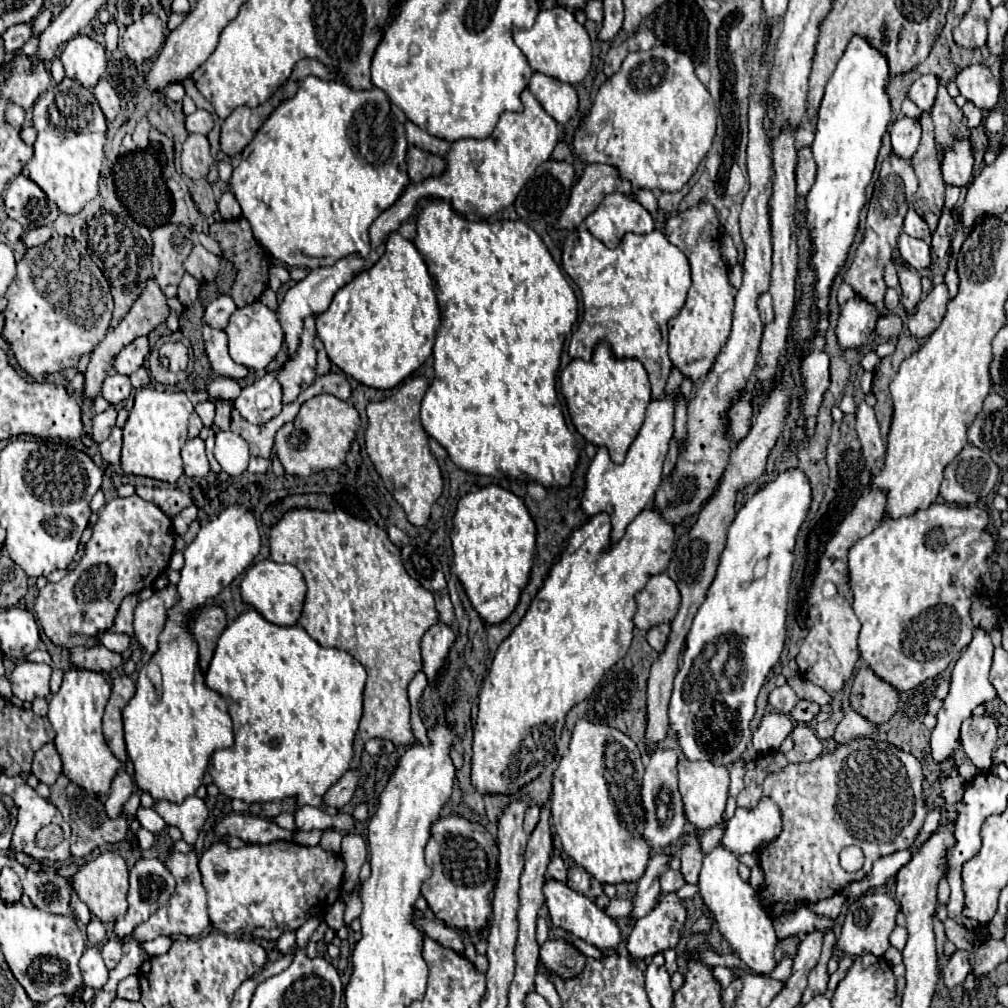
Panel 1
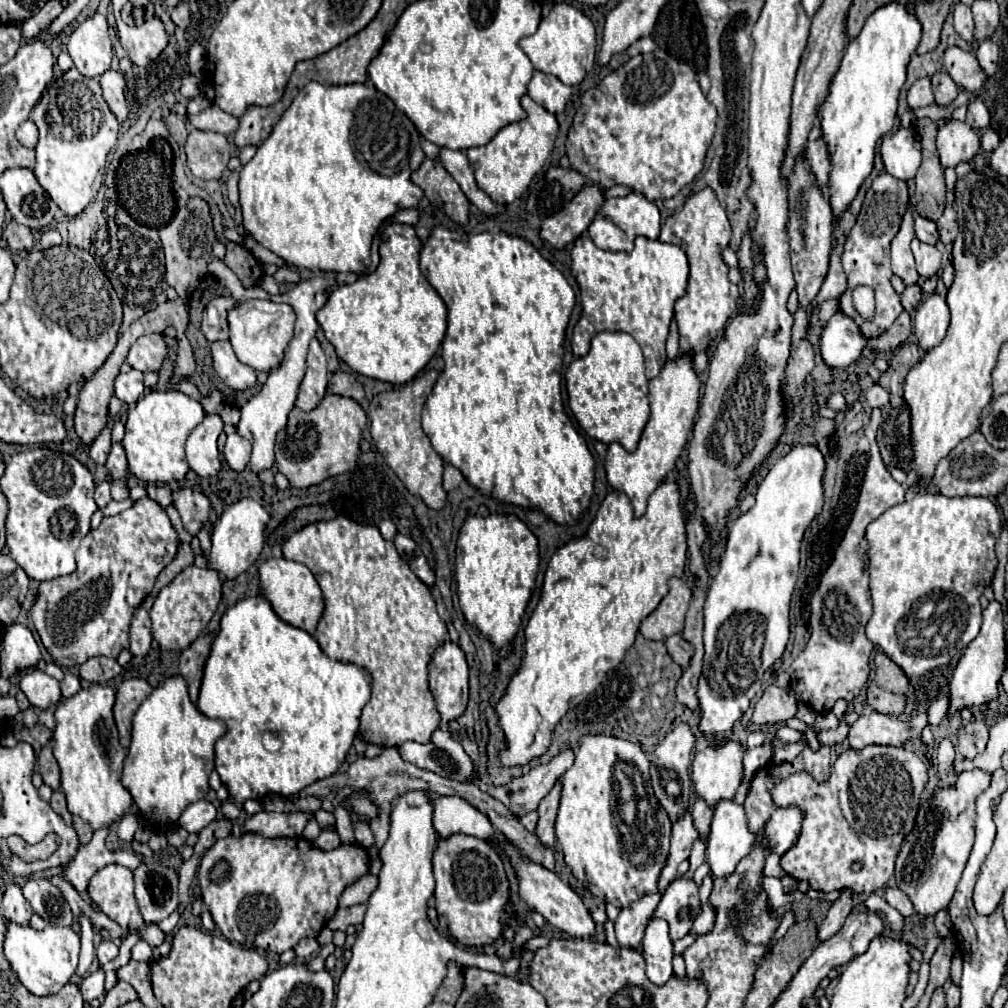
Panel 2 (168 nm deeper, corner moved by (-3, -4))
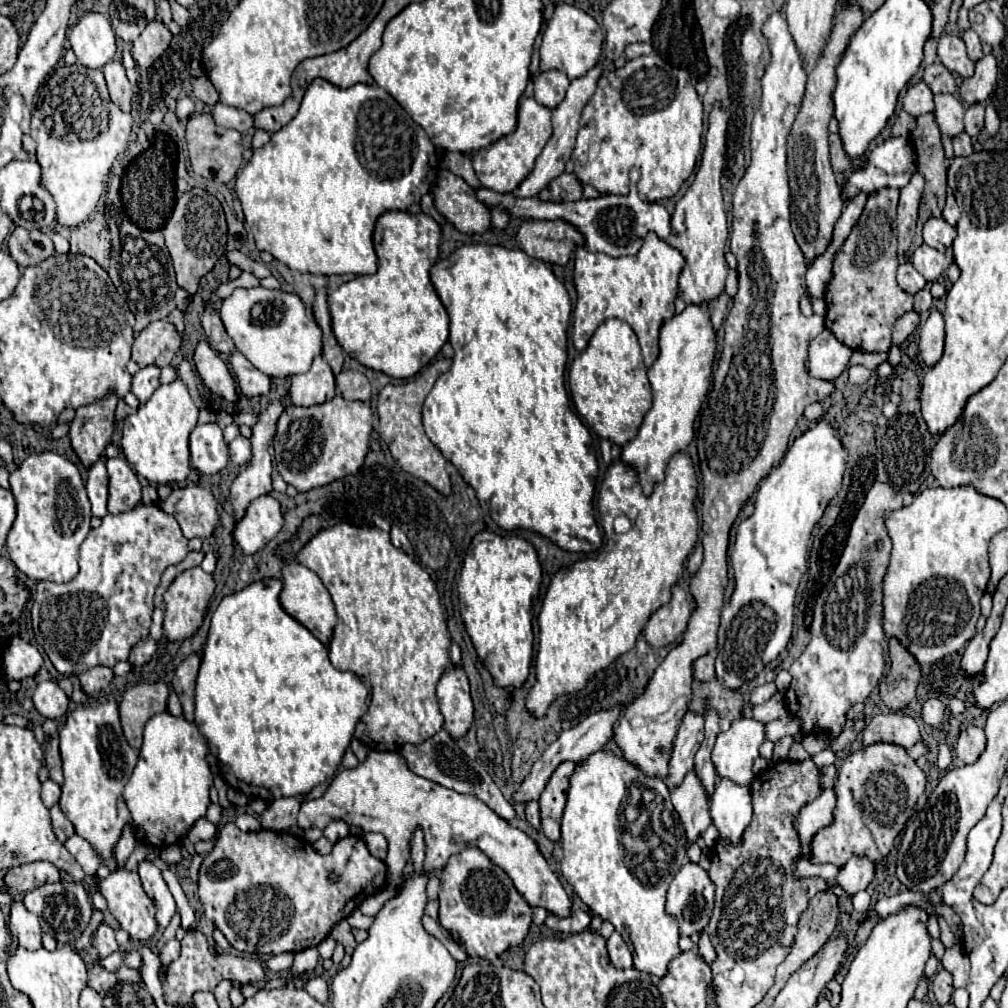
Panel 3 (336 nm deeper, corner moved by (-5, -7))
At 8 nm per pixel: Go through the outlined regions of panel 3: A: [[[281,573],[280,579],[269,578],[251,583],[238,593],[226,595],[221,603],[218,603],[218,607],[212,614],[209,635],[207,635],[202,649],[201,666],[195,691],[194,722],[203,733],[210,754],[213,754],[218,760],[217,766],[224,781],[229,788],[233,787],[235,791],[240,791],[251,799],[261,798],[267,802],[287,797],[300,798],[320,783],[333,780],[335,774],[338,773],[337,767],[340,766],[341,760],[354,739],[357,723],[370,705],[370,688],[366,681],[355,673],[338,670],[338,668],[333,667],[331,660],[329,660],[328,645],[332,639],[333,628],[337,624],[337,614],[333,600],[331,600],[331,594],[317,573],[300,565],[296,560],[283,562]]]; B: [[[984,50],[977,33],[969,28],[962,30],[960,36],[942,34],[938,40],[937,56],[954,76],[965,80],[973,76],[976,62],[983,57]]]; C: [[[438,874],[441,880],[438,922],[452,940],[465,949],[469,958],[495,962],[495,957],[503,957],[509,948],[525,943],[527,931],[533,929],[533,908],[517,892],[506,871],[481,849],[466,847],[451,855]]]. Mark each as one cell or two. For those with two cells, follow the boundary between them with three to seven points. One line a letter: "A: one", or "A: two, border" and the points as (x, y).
A: two, border (280, 579), (282, 583), (278, 596), (280, 606), (327, 646)
B: two, border (960, 35), (967, 54), (975, 62)
C: one

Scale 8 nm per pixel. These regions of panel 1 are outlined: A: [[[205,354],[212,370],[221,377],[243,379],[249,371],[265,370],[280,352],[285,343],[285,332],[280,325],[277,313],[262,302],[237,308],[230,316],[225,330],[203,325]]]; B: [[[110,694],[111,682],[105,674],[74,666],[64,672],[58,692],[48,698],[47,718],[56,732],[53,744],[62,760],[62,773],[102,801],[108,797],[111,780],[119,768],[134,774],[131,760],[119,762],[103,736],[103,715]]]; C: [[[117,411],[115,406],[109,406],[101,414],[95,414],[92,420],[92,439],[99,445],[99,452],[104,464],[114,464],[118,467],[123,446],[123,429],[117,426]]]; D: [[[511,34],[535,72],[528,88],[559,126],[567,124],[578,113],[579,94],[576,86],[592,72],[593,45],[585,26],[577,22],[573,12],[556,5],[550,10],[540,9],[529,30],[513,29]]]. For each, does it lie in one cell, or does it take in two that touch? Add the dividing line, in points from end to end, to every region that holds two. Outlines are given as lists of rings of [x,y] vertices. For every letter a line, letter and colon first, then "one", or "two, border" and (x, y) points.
A: two, border (225, 330), (229, 355), (237, 363), (244, 365), (249, 370)
B: one
C: two, border (116, 424), (108, 435), (98, 444)
D: two, border (535, 72), (550, 75), (567, 83), (572, 83), (575, 86)

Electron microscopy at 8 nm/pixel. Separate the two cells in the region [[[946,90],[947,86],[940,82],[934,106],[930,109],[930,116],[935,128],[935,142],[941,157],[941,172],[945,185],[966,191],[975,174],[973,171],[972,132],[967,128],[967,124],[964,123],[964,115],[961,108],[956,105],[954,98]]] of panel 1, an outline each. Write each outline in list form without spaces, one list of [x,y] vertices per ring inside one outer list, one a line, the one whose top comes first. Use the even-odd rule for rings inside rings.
[[[940,82],[934,106],[930,109],[940,157],[947,152],[948,146],[954,145],[955,140],[972,138],[971,130],[964,123],[961,108],[956,105],[954,98],[946,90],[947,86]]]
[[[960,138],[940,158],[945,185],[966,191],[974,177],[974,155],[971,139]]]

